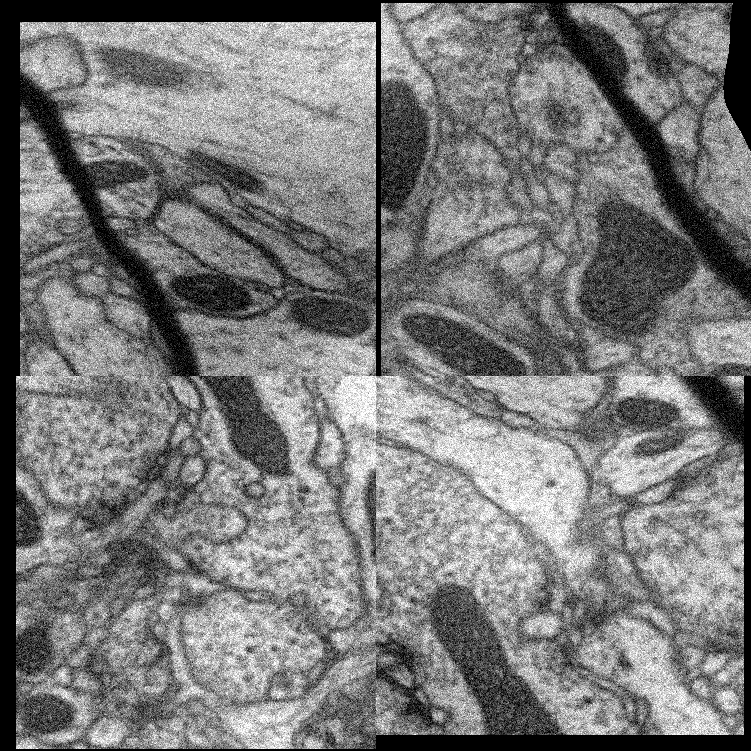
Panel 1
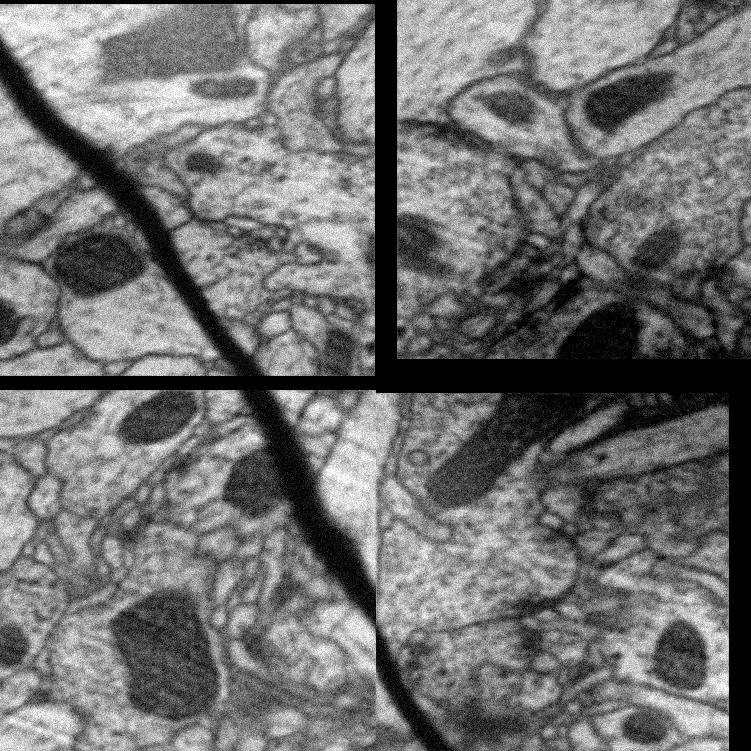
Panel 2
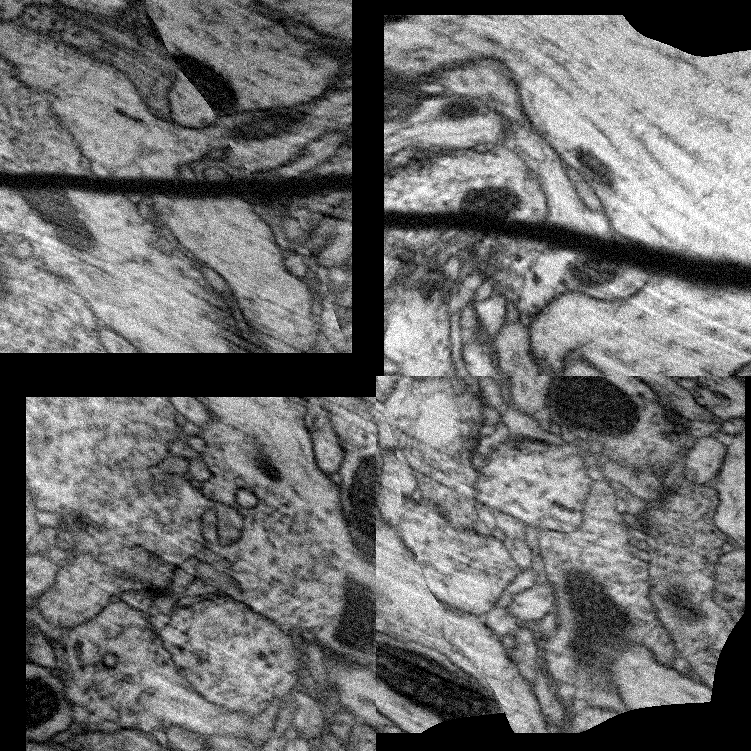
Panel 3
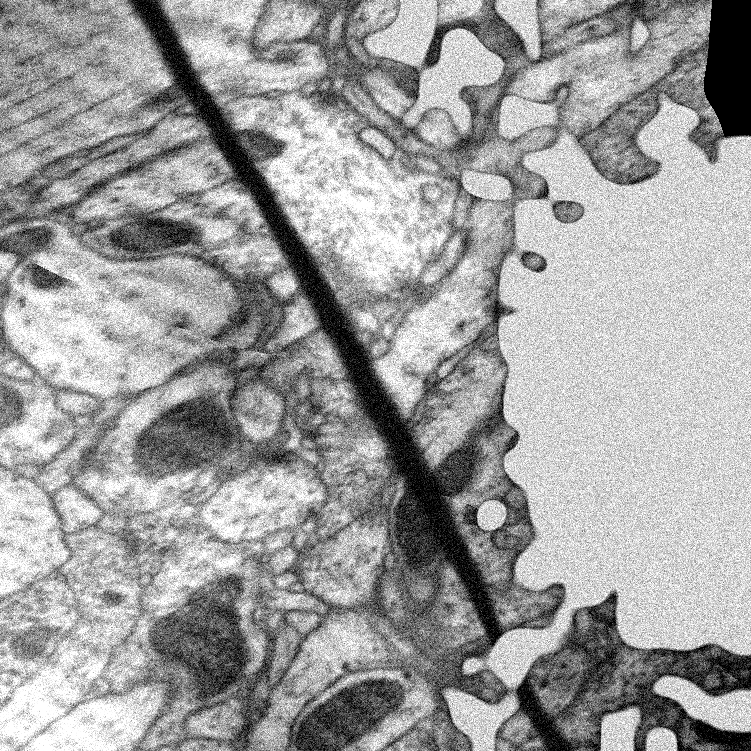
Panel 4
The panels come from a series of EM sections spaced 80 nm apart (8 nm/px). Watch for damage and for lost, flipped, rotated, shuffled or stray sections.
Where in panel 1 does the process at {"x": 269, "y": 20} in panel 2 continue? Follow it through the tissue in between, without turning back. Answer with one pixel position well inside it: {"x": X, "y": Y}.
{"x": 50, "y": 66}

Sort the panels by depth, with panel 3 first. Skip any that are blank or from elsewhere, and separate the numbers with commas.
3, 4, 1, 2

